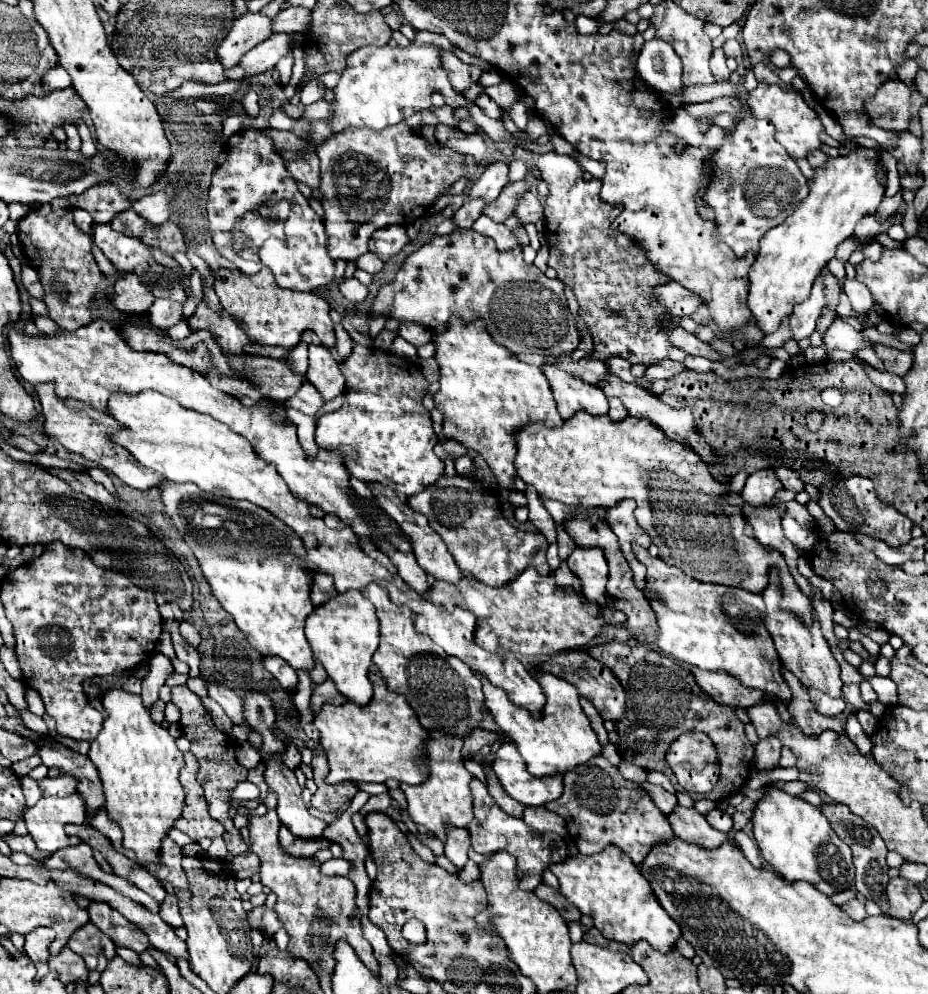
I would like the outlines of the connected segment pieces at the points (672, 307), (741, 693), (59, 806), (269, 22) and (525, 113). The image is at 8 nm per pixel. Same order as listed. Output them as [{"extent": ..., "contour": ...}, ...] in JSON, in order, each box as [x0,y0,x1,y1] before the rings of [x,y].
[{"extent":[654,281,704,317],"contour":[[[670,281],[666,285],[660,285],[658,289],[654,289],[654,295],[664,303],[666,311],[672,317],[684,317],[684,315],[692,315],[698,307],[704,305],[704,299],[696,293],[692,293],[690,289],[686,289],[684,285]]]},{"extent":[690,667,764,709],"contour":[[[692,667],[690,671],[692,671],[698,687],[718,703],[746,709],[764,699],[762,691],[744,687],[738,677],[734,677],[726,671],[706,671],[706,669],[698,669],[698,667]]]},{"extent":[24,793,86,853],"contour":[[[78,793],[68,797],[42,797],[34,807],[24,811],[24,823],[40,851],[54,853],[62,847],[74,846],[82,841],[78,836],[66,835],[66,823],[84,823],[86,807]]]},{"extent":[218,13,274,69],"contour":[[[246,13],[238,17],[228,33],[228,37],[218,47],[220,61],[226,69],[236,65],[246,51],[250,51],[256,43],[268,39],[272,31],[274,19],[262,15],[262,13]]]},{"extent":[510,101,530,131],"contour":[[[516,101],[516,103],[510,107],[510,117],[512,117],[512,121],[516,123],[516,127],[522,131],[522,129],[528,125],[530,111],[526,109],[526,105],[524,105],[522,101]]]}]

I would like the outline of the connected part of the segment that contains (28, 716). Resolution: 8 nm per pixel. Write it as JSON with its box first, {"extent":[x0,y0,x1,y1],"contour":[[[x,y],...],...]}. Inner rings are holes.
{"extent":[16,709,48,735],"contour":[[[16,709],[16,711],[20,713],[20,717],[22,717],[22,721],[24,721],[24,725],[28,729],[32,729],[32,731],[44,731],[44,735],[48,735],[48,727],[46,727],[46,723],[44,723],[42,717],[30,713],[28,709]]]}

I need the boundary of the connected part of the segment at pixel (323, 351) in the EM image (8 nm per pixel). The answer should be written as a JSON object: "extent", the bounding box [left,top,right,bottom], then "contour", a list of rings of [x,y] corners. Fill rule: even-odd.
{"extent":[306,345,344,401],"contour":[[[310,345],[308,347],[308,371],[306,379],[322,393],[324,401],[332,401],[344,391],[344,375],[340,371],[338,359],[328,347]]]}

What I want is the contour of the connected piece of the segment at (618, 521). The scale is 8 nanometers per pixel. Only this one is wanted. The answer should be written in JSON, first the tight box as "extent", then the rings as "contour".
{"extent":[606,499,652,591],"contour":[[[622,499],[620,503],[616,503],[614,507],[606,507],[606,523],[610,525],[610,529],[616,533],[620,545],[622,545],[622,553],[626,555],[630,567],[632,567],[632,573],[634,573],[634,581],[636,581],[636,587],[640,591],[644,591],[644,573],[646,573],[646,567],[642,563],[636,563],[634,555],[632,555],[632,549],[630,549],[630,543],[638,543],[642,547],[650,547],[652,541],[650,537],[646,535],[646,531],[636,523],[632,511],[634,511],[634,505],[632,499]]]}

